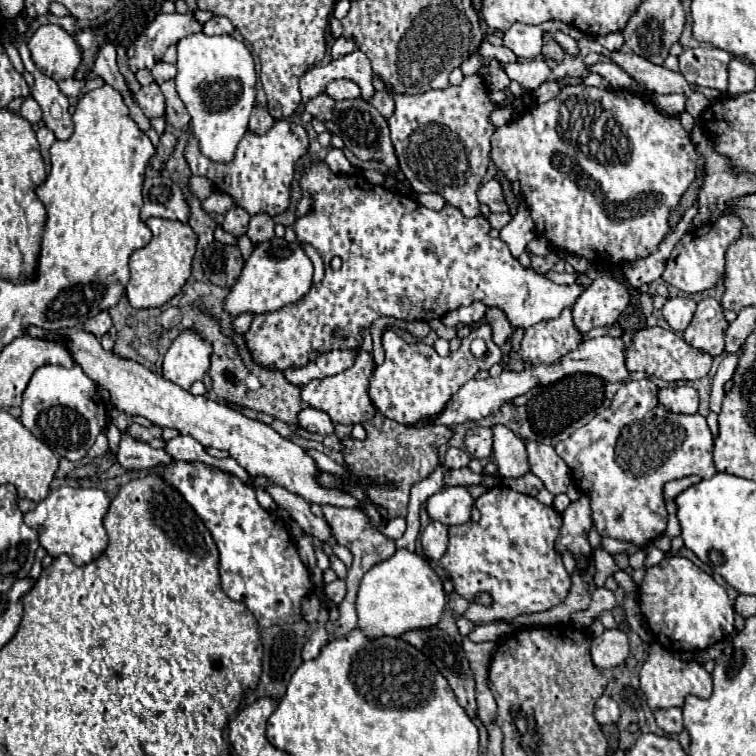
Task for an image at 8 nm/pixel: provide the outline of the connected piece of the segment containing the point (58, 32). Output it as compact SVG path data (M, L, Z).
M55 24L41 26L31 36L27 46L31 50L35 66L45 76L51 76L57 82L73 78L81 62L81 50L73 40L73 36Z

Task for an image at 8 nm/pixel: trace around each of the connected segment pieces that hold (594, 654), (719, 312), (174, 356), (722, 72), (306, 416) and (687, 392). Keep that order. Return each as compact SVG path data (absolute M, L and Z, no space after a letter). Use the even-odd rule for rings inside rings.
M605 630L591 642L591 660L597 668L615 668L629 656L629 642L621 630Z
M705 298L697 304L697 312L685 330L683 338L697 350L703 350L711 356L719 356L723 352L723 340L727 330L727 320L723 316L723 308L717 300Z
M193 330L181 332L163 358L163 378L175 382L183 390L189 390L193 382L203 380L203 376L207 374L209 354L209 342L205 342Z
M697 46L697 48L687 48L679 56L679 68L689 84L709 86L719 92L725 92L729 60L731 54L725 50Z
M303 408L303 412L299 412L299 426L311 434L333 434L335 432L335 424L331 422L331 418L315 408Z
M675 386L675 388L663 388L657 392L659 404L677 414L695 414L699 406L697 390L691 386Z

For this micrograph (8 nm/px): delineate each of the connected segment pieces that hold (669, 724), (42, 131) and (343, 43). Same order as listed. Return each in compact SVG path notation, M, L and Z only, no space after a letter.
M667 708L667 710L655 710L655 722L657 726L667 734L679 734L683 730L683 716L681 708Z
M41 126L41 128L37 130L37 142L39 142L39 146L41 146L41 156L43 156L43 160L49 162L49 148L51 148L51 144L55 142L55 134L53 134L47 126Z
M339 36L339 38L335 40L335 44L331 46L331 56L333 56L333 60L337 60L339 56L345 56L345 54L349 54L349 52L353 52L353 50L357 50L355 40L353 40L353 38Z

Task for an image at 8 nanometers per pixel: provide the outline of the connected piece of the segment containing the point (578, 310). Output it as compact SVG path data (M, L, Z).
M599 276L591 280L591 284L581 292L577 302L573 304L575 324L581 332L613 324L627 306L627 288L609 276Z

